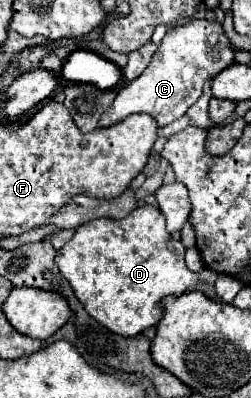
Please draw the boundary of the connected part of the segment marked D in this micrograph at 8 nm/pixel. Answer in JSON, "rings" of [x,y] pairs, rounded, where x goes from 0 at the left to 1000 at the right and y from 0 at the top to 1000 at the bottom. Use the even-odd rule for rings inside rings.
{"rings":[[[582,513],[486,553],[382,548],[311,568],[279,608],[231,628],[215,658],[382,809],[406,809],[454,839],[526,849],[637,804],[637,754],[653,744],[741,734],[789,709],[853,719],[869,698],[900,693],[837,673],[757,683],[733,663],[733,633],[725,608],[661,583],[637,528]]]}

